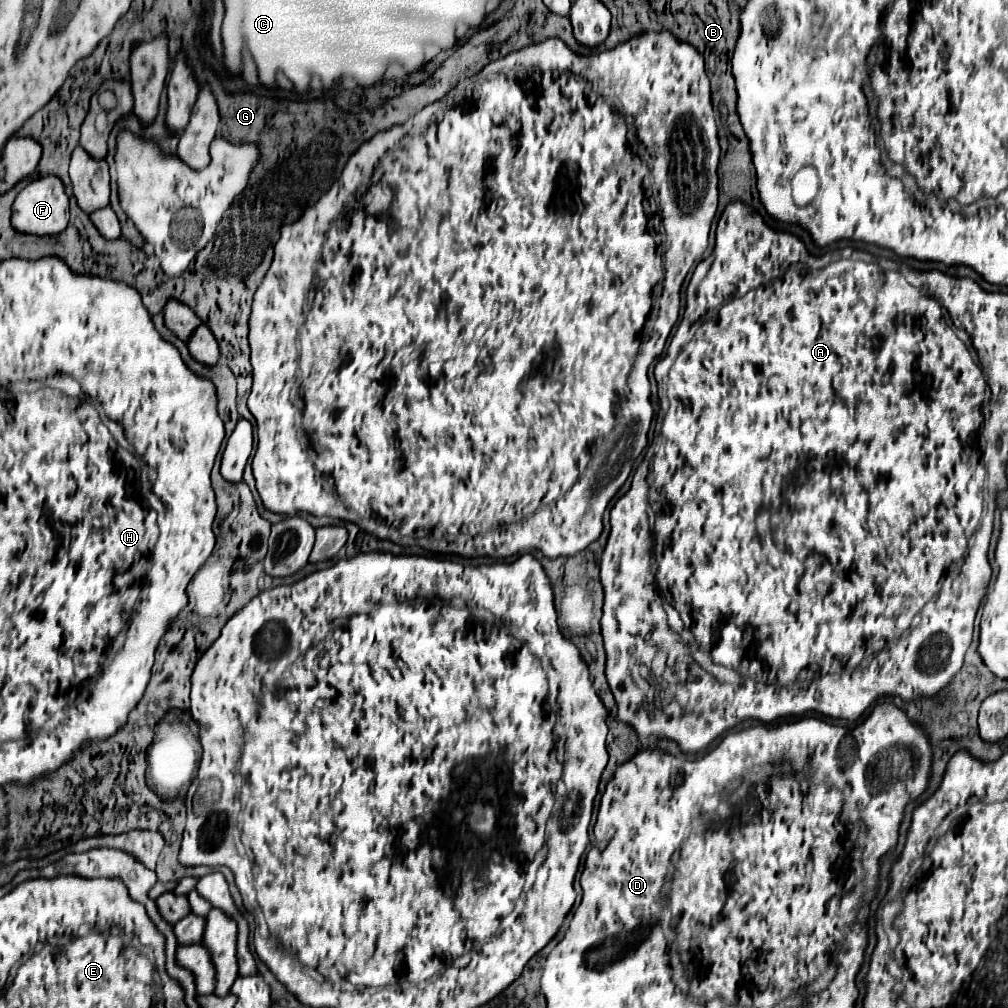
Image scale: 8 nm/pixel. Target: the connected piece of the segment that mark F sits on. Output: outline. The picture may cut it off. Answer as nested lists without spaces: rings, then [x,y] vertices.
[[[57,176],[35,178],[29,186],[25,186],[17,194],[17,198],[13,202],[11,224],[19,232],[39,234],[39,236],[59,234],[59,232],[63,232],[63,228],[67,228],[67,222],[69,222],[69,198],[65,194],[65,184]]]

